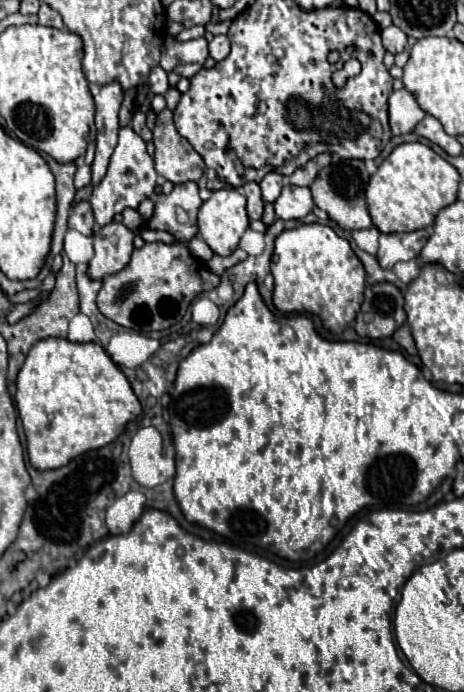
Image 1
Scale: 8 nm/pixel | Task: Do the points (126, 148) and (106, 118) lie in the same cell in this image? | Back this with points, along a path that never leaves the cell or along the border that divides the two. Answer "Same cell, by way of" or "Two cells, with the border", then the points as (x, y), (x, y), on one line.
Two cells, with the border (94, 188), (97, 188), (97, 185), (107, 174), (111, 155), (115, 151), (116, 142), (118, 142), (120, 128)

